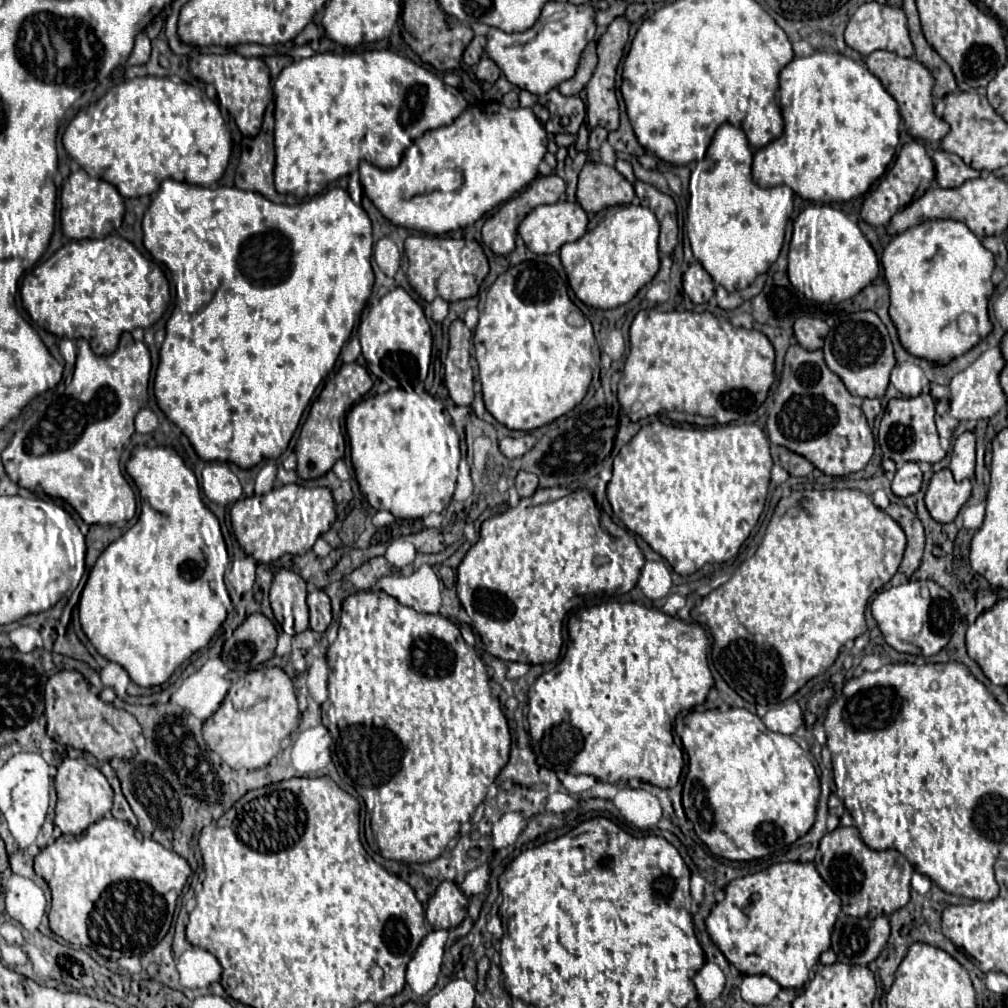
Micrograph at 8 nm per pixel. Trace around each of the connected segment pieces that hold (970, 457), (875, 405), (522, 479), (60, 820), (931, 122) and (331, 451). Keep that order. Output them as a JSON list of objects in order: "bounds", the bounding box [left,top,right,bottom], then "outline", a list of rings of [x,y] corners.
[{"bounds":[950,432,976,480],"outline":[[[964,432],[954,440],[952,448],[952,462],[950,472],[954,474],[954,480],[964,480],[974,476],[974,462],[976,462],[976,438],[974,432]]]},{"bounds":[862,398,880,422],"outline":[[[866,398],[864,400],[864,404],[862,404],[862,410],[864,410],[864,414],[866,414],[866,418],[868,418],[868,422],[874,422],[874,418],[880,414],[880,400],[878,398]]]},{"bounds":[516,472,538,498],"outline":[[[518,472],[516,476],[516,490],[518,494],[524,498],[524,496],[532,496],[538,488],[538,478],[536,476],[530,476],[530,472]]]},{"bounds":[54,758,112,836],"outline":[[[66,758],[60,766],[58,766],[58,774],[54,778],[54,786],[58,792],[58,802],[56,802],[56,826],[64,832],[79,836],[94,822],[98,822],[100,818],[108,816],[112,810],[112,786],[108,784],[106,776],[80,760],[74,758]]]},{"bounds":[876,50,950,142],"outline":[[[882,50],[882,64],[880,64],[880,72],[876,76],[882,80],[884,88],[900,104],[900,114],[902,114],[904,126],[914,138],[940,142],[942,136],[946,136],[950,126],[934,114],[934,102],[932,102],[934,76],[928,72],[928,68],[924,64],[920,64],[916,58],[902,58],[894,52]]]},{"bounds":[296,362,372,480],"outline":[[[356,362],[344,364],[335,376],[324,384],[320,395],[312,402],[306,422],[302,424],[300,438],[296,442],[298,456],[298,476],[302,480],[314,480],[324,476],[338,458],[345,452],[345,437],[340,420],[344,420],[349,410],[372,388],[372,378],[368,371]]]}]

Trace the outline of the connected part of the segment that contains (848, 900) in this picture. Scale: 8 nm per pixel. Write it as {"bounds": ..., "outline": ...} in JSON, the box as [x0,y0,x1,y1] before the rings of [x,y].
{"bounds":[818,826,912,920],"outline":[[[838,826],[820,840],[818,872],[824,882],[842,900],[842,912],[854,918],[874,920],[880,914],[892,914],[910,900],[912,864],[898,850],[870,850],[854,826]]]}

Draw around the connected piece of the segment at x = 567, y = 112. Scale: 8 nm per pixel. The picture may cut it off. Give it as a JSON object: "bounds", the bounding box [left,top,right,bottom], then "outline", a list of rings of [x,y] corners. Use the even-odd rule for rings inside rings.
{"bounds":[520,88,586,134],"outline":[[[558,88],[550,90],[546,96],[534,96],[534,94],[528,94],[528,92],[520,94],[520,106],[528,106],[530,108],[536,102],[550,110],[550,120],[546,122],[546,130],[550,134],[554,134],[558,128],[562,128],[560,126],[560,118],[562,116],[570,118],[568,128],[562,128],[562,132],[566,132],[566,134],[576,134],[580,124],[586,118],[586,106],[584,106],[582,98],[580,96],[562,96]]]}

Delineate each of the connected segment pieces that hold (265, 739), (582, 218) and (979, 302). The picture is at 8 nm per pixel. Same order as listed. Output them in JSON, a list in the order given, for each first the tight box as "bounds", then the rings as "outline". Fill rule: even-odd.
[{"bounds":[202,666,300,770],"outline":[[[272,666],[266,670],[252,670],[244,678],[236,680],[218,712],[204,722],[202,734],[208,748],[216,752],[230,768],[256,770],[266,766],[272,756],[280,752],[282,740],[292,734],[298,722],[300,712],[292,680],[282,668]]]},{"bounds":[518,202,588,254],"outline":[[[556,202],[534,208],[520,224],[518,234],[526,242],[526,246],[536,254],[554,254],[560,250],[562,244],[574,242],[586,234],[588,226],[588,214],[578,202]]]},{"bounds":[882,220,996,366],"outline":[[[928,220],[914,228],[908,228],[890,240],[882,254],[882,266],[890,288],[890,318],[898,330],[898,338],[904,350],[912,356],[944,366],[954,358],[966,354],[992,332],[992,322],[988,318],[988,300],[994,292],[994,284],[990,280],[996,268],[994,254],[980,244],[980,240],[970,232],[966,224],[956,220]],[[964,312],[974,314],[978,320],[978,330],[968,336],[958,330],[958,316]]]}]

